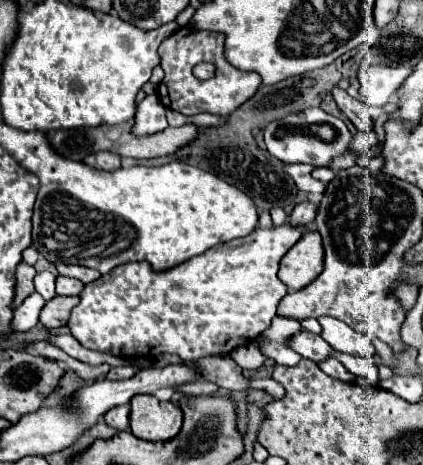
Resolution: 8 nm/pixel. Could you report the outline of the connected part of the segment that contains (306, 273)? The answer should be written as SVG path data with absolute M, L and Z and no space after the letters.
M316 230L302 234L302 238L280 260L278 278L294 290L304 288L318 278L324 266L322 240Z

